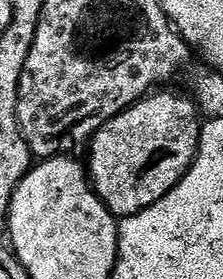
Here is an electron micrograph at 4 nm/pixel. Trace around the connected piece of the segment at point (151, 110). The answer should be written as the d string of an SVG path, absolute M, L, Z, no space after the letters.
M161 92L150 93L100 126L87 146L89 181L118 219L130 218L163 200L179 184L197 155L203 118L196 101L181 94L157 93Z

